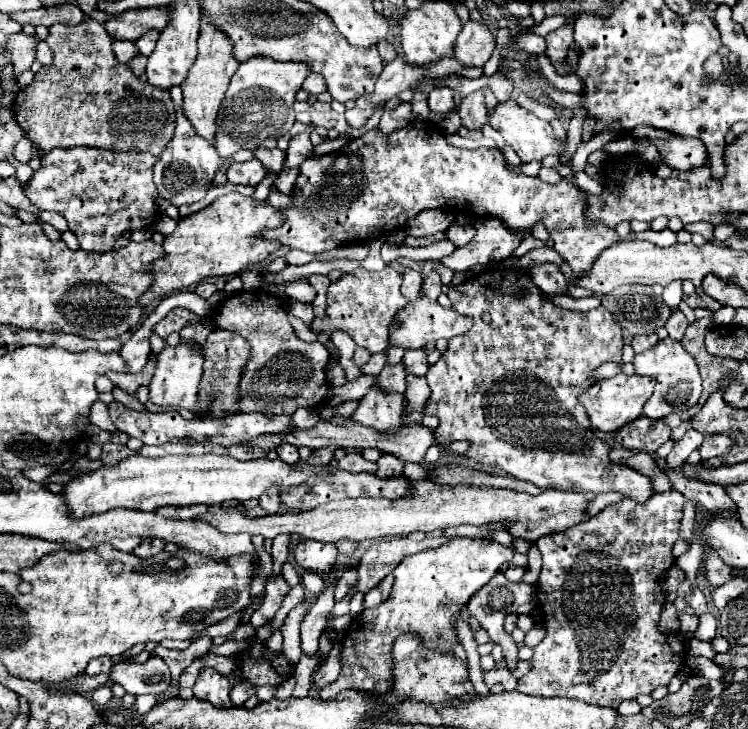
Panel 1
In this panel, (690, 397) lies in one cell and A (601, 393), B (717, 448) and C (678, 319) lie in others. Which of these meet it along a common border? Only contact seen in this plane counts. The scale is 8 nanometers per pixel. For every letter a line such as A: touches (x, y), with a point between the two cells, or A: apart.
A: touches (653, 390)
B: apart
C: touches (674, 339)

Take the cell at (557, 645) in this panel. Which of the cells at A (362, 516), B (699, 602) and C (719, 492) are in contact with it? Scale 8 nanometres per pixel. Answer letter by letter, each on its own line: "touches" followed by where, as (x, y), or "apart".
A: touches (560, 531)
B: apart
C: touches (680, 492)

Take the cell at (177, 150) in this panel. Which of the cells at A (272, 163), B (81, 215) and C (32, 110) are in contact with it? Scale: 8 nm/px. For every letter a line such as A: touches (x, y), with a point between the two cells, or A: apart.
A: apart
B: touches (152, 175)
C: touches (175, 113)

